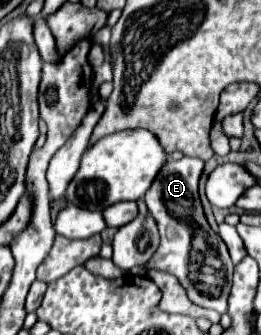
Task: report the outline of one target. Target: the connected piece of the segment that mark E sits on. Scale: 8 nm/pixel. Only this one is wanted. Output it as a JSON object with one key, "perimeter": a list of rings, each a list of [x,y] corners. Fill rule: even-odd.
{"perimeter":[[[182,158],[182,160],[168,160],[164,164],[164,168],[160,170],[160,174],[156,176],[152,188],[146,192],[146,206],[150,210],[150,216],[156,220],[158,230],[160,230],[160,246],[154,252],[154,256],[148,260],[146,264],[146,274],[152,270],[162,270],[168,274],[174,274],[180,284],[186,288],[190,300],[202,308],[212,308],[220,314],[226,312],[226,300],[230,294],[230,284],[232,284],[232,262],[230,262],[230,254],[226,244],[222,242],[222,238],[214,232],[214,246],[210,246],[212,240],[206,242],[206,252],[216,250],[214,258],[208,258],[206,252],[202,252],[200,258],[200,246],[196,246],[196,238],[198,236],[210,236],[212,228],[206,222],[202,204],[200,204],[200,196],[198,196],[198,180],[202,174],[204,162],[198,158]],[[182,212],[182,218],[180,218]],[[208,260],[218,260],[220,264],[216,266],[208,266]],[[206,270],[214,270],[214,272],[206,272]]]}

